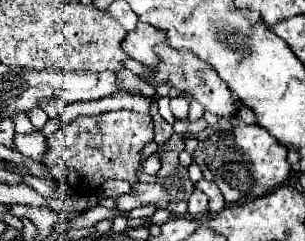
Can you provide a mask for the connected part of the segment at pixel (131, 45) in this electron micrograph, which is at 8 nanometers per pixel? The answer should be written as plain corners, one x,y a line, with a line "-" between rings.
144,22
136,24
136,30
132,30
126,36
126,42
122,44
126,54
148,68
156,68
160,64
160,56
156,54
156,46
168,44
168,38
162,30
156,30
154,26
146,26

